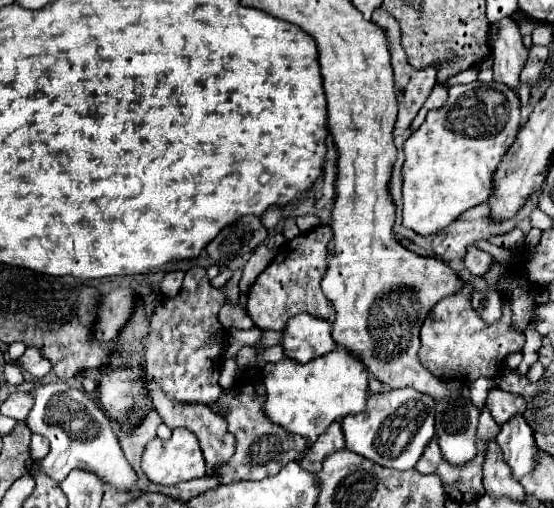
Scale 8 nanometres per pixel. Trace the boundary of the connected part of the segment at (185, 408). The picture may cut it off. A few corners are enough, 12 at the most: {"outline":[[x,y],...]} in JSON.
{"outline":[[143,375],[169,429],[197,435],[207,469],[229,461],[235,437],[207,405],[175,401]]}

